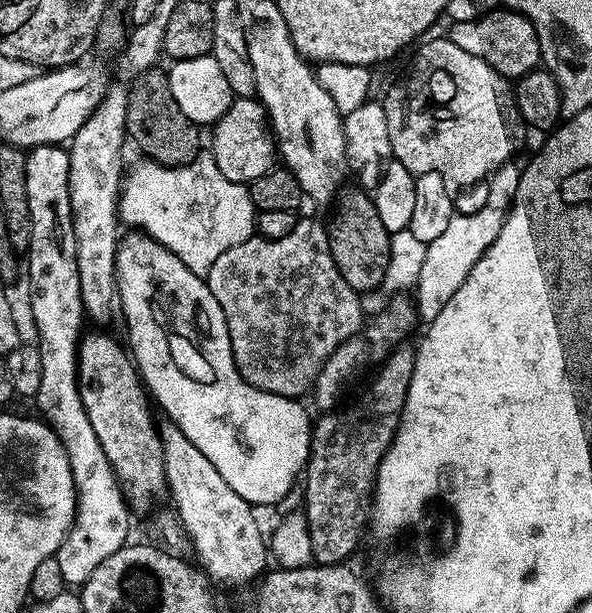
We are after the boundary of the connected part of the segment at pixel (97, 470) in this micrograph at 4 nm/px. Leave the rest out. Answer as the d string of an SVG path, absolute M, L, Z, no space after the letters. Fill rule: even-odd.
M58 144L37 145L27 152L27 165L25 166L25 190L28 198L28 218L30 220L29 235L31 245L27 248L27 264L29 266L29 286L31 296L29 308L37 332L37 347L41 358L41 382L39 390L33 397L39 413L58 434L63 448L67 452L70 469L73 470L75 488L75 522L71 525L67 536L55 552L55 559L61 566L61 575L67 586L81 586L97 570L97 566L105 558L121 550L128 543L127 535L131 532L131 520L119 479L113 467L106 458L97 435L87 418L82 400L80 398L78 382L78 346L83 334L85 313L82 296L80 294L79 276L77 270L75 238L73 236L73 218L70 214L69 200L69 162L70 154L66 147Z

